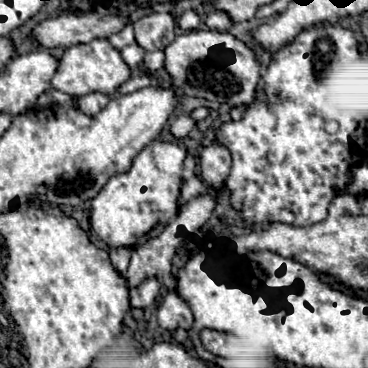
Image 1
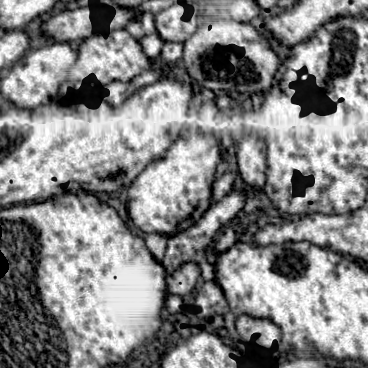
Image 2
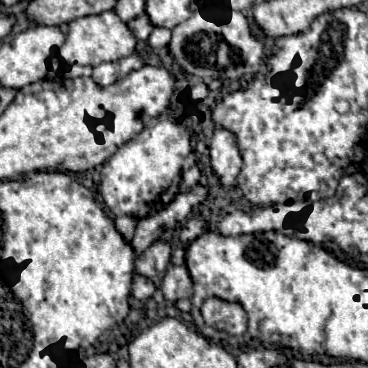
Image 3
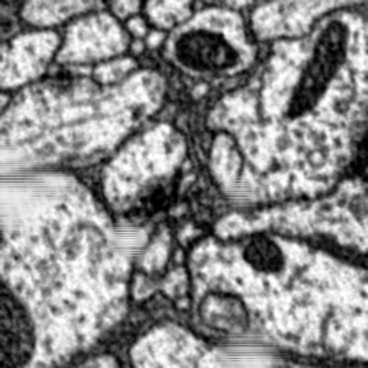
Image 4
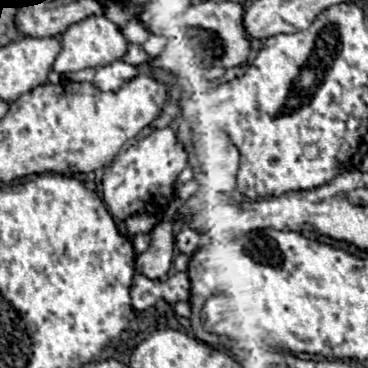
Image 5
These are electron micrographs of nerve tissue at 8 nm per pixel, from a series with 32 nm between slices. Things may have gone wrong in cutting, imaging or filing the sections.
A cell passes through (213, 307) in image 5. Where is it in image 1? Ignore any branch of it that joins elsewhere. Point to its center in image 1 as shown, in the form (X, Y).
(221, 344)

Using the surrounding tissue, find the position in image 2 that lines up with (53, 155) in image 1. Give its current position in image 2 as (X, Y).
(90, 144)

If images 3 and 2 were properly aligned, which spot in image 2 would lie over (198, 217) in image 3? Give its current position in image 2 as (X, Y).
(227, 231)

